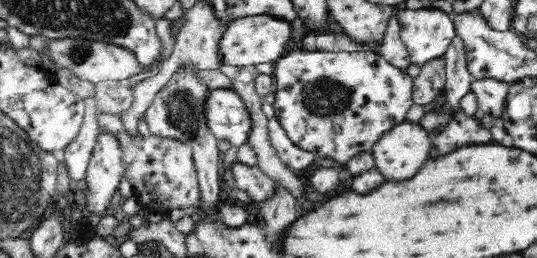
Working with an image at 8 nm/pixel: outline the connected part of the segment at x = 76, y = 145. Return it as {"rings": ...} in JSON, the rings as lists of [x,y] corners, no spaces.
{"rings":[[[94,98],[84,99],[83,125],[75,140],[64,151],[65,167],[68,170],[68,177],[73,181],[82,182],[91,158],[91,151],[95,148],[99,135],[97,110]]]}

